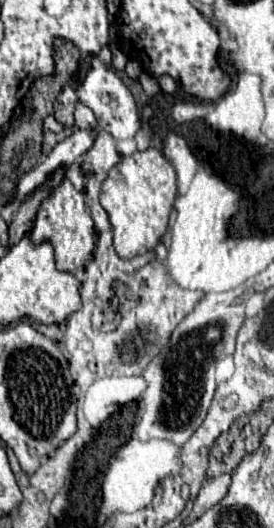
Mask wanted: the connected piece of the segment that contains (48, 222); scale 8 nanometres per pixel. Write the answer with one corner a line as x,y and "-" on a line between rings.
64,179
60,185
56,185
50,195
40,203
34,227
30,231
30,239
34,245
42,241
50,241
56,255
56,267
60,271
76,273
78,267
84,267
86,261
92,257
94,251
94,221
90,217
84,193
78,191
70,179

